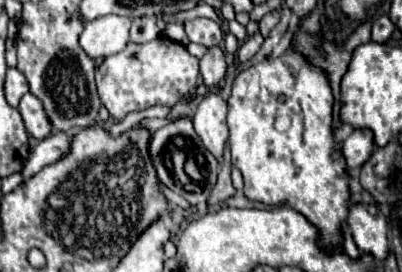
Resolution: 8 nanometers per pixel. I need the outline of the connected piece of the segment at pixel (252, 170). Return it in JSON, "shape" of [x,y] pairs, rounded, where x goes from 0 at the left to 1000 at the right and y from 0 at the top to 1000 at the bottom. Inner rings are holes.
{"shape":[[[711,184],[687,221],[657,221],[607,265],[597,265],[582,294],[577,353],[567,360],[567,471],[572,471],[572,551],[577,603],[602,632],[607,654],[607,713],[622,735],[642,735],[657,750],[697,750],[711,743],[746,787],[756,787],[791,846],[806,912],[826,912],[846,897],[846,824],[866,779],[866,647],[861,603],[846,559],[831,551],[831,493],[826,493],[826,390],[831,353],[816,316],[806,265]],[[716,426],[721,463],[692,471],[692,434]]]}

